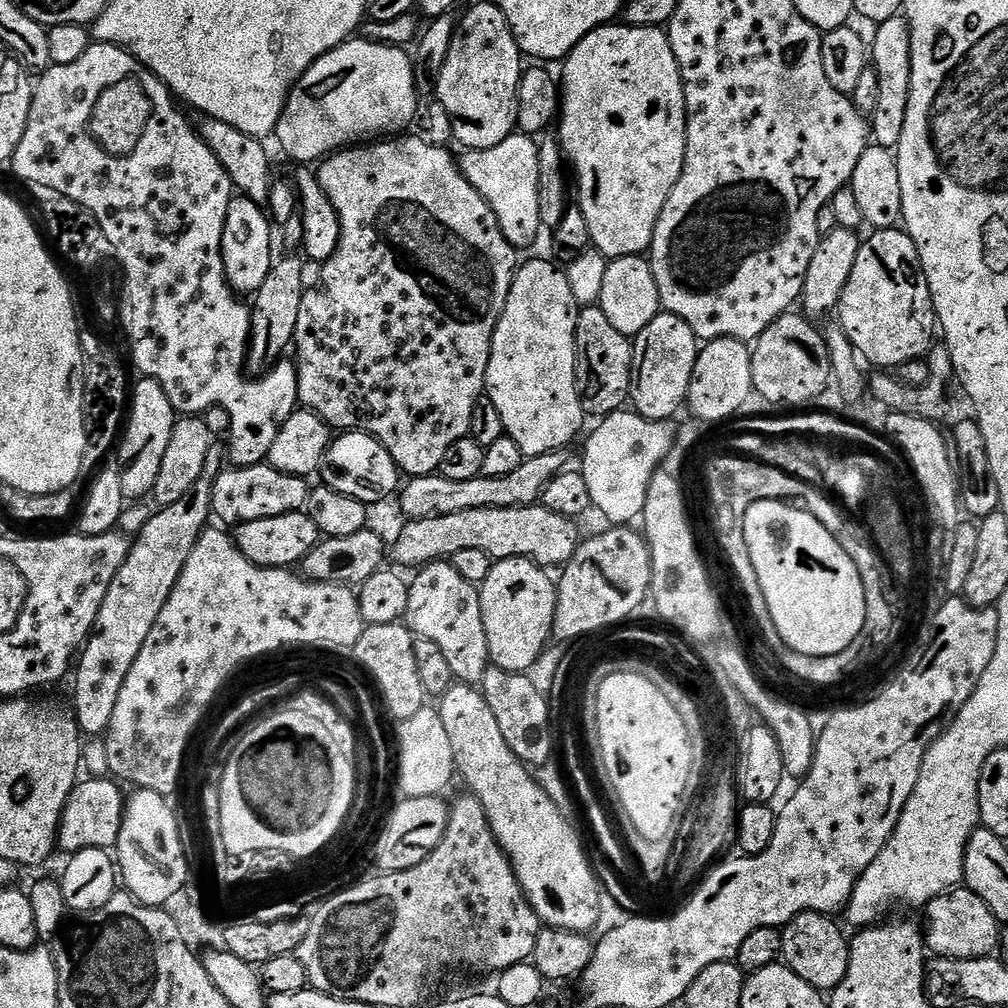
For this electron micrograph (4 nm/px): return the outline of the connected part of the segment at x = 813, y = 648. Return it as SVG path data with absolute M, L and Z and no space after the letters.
M756 500L742 512L746 546L770 618L793 653L836 655L850 646L866 620L866 590L858 567L818 518L780 500Z

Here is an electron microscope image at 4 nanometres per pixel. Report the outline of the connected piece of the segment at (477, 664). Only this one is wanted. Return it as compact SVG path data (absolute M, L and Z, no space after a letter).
M451 562L425 564L411 577L406 623L413 636L434 642L461 684L479 685L490 666L486 626L482 626L482 602L477 585L466 582Z

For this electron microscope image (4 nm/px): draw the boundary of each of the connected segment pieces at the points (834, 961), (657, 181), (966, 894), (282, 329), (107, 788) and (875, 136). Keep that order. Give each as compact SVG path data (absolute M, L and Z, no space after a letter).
M803 912L798 914L782 929L782 950L780 955L783 963L802 982L816 989L821 994L831 994L833 990L846 978L846 970L850 962L848 946L849 937L840 933L831 915L823 912Z
M623 22L605 24L603 28L595 28L582 42L572 48L571 54L563 61L564 84L562 80L562 99L558 113L558 135L563 155L567 163L576 167L576 180L580 183L580 202L578 209L585 216L586 226L589 227L591 247L601 252L603 256L638 256L647 253L652 247L654 230L658 226L658 218L670 198L670 190L678 182L684 165L686 154L686 126L688 111L684 101L684 83L678 70L678 62L674 58L674 50L670 50L668 34L664 28L629 28Z
M957 886L951 892L929 900L923 912L922 935L927 951L933 957L982 958L997 951L1002 925L990 906L966 886Z
M284 254L273 263L270 274L266 274L266 282L251 297L252 321L250 322L250 338L248 339L248 355L244 358L244 366L249 377L265 376L269 370L285 359L284 352L293 347L298 326L298 310L302 310L302 298L306 291L304 284L304 264L299 255Z
M112 778L84 779L77 783L76 789L70 794L60 819L58 848L59 851L64 851L64 854L81 852L87 848L115 849L124 821L126 796L125 793L120 793L121 785Z
M903 15L875 25L876 37L870 40L870 64L876 70L878 102L870 114L870 136L881 148L895 149L902 138L906 106L910 98L910 30Z

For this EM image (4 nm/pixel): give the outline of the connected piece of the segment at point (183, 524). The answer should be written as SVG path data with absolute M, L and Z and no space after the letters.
M220 446L212 447L210 454L206 454L206 462L202 466L199 478L194 482L194 486L190 486L189 492L183 498L178 498L178 502L160 508L153 520L148 520L141 526L136 540L134 536L131 541L126 562L122 562L122 570L114 574L114 582L110 582L110 590L106 590L106 598L102 598L102 610L98 610L98 618L94 622L92 632L84 641L84 647L74 664L76 689L72 692L71 707L74 709L76 724L85 737L103 737L107 733L110 718L114 718L114 705L118 702L118 693L122 691L122 682L126 682L126 674L130 674L130 666L134 666L134 658L138 658L142 642L146 642L146 634L154 630L154 622L158 614L162 614L162 606L166 606L186 566L186 558L190 558L190 550L194 550L198 538L205 528L209 527L214 482L225 467L225 449L223 452Z

